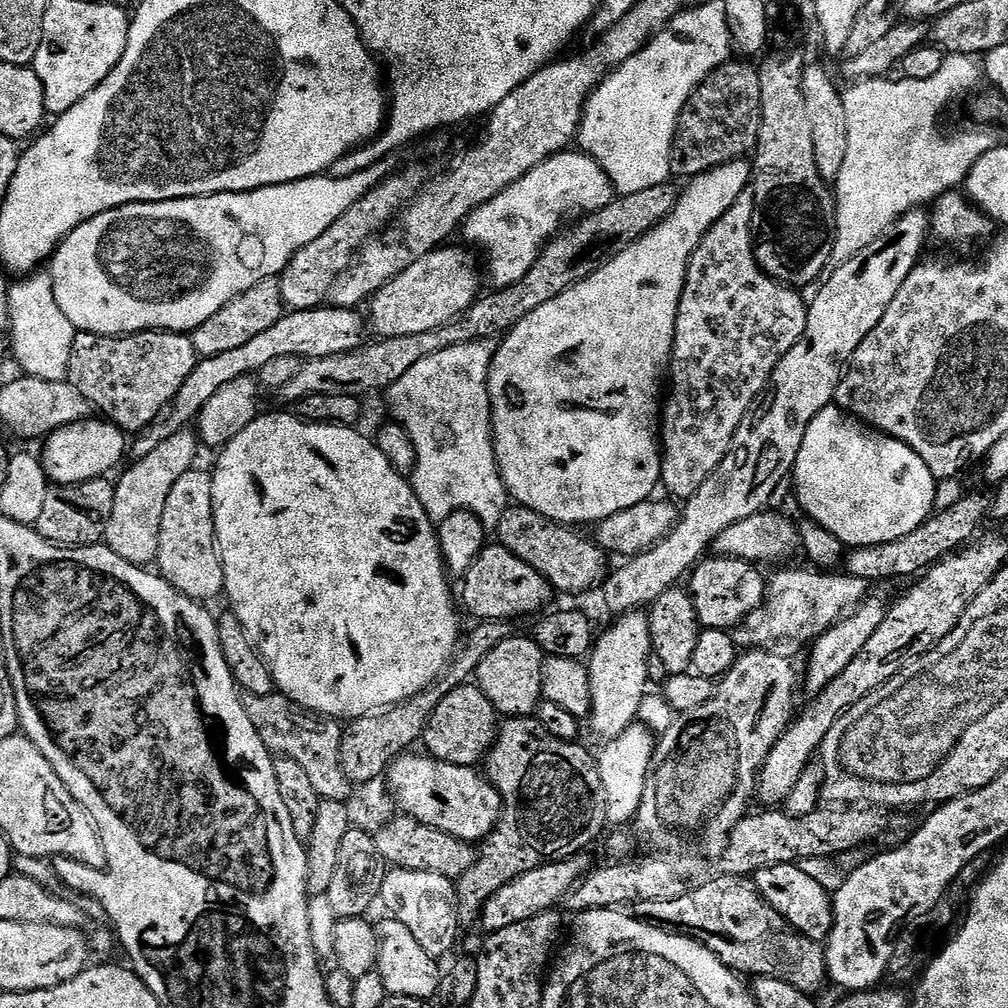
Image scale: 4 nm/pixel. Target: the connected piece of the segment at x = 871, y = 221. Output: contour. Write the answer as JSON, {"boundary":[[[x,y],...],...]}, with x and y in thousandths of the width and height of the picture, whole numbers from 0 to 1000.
{"boundary":[[[938,55],[935,69],[931,69],[927,77],[885,78],[851,79],[841,85],[841,88],[838,86],[835,91],[839,105],[839,161],[835,161],[835,169],[827,180],[829,239],[825,249],[826,263],[837,262],[843,256],[847,256],[847,252],[859,248],[859,244],[863,244],[867,236],[875,233],[885,225],[888,218],[895,216],[899,211],[916,207],[932,194],[951,188],[962,173],[963,166],[990,143],[987,133],[979,131],[976,127],[948,131],[945,135],[936,135],[933,132],[933,118],[936,117],[940,102],[951,95],[959,96],[967,92],[968,82],[973,82],[974,71],[965,57]]]}

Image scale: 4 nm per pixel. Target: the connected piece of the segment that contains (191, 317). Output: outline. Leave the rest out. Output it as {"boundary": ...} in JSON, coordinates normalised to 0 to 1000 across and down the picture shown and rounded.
{"boundary":[[[385,157],[376,159],[367,169],[347,173],[347,177],[333,179],[327,173],[318,173],[303,179],[293,179],[287,183],[253,187],[247,190],[217,190],[211,194],[186,194],[180,198],[158,198],[152,202],[126,202],[120,206],[105,208],[78,222],[60,241],[60,245],[52,251],[50,271],[58,304],[62,306],[62,310],[65,312],[76,327],[92,329],[98,333],[129,333],[132,329],[152,327],[189,331],[196,323],[200,323],[200,319],[204,319],[204,315],[216,312],[216,308],[220,308],[220,304],[224,304],[224,300],[228,300],[239,294],[244,288],[256,284],[256,280],[277,275],[278,271],[282,269],[282,265],[292,256],[292,252],[296,252],[296,248],[300,248],[300,244],[308,244],[308,240],[312,240],[312,236],[323,232],[323,228],[327,228],[327,224],[331,224],[331,220],[335,220],[335,216],[339,216],[339,212],[343,212],[343,208],[347,208],[347,204],[351,204],[351,200],[355,200],[363,192],[367,192],[367,188],[371,188],[377,182],[390,174],[389,161]]]}

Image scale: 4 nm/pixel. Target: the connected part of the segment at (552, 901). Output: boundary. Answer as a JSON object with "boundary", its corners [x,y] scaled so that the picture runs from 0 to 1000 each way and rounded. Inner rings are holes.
{"boundary":[[[572,847],[562,853],[552,853],[549,857],[540,857],[537,861],[522,863],[514,871],[502,875],[498,883],[491,885],[480,896],[474,910],[474,917],[481,921],[481,926],[487,927],[494,923],[502,923],[502,919],[510,919],[514,915],[522,915],[539,905],[547,905],[559,894],[560,889],[584,864],[582,848]]]}

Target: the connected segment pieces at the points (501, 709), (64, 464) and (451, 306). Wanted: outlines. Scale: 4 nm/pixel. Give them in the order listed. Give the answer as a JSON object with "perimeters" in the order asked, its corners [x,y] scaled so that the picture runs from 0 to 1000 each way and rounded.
{"perimeters":[[[[509,629],[504,635],[494,637],[494,641],[490,641],[490,645],[486,645],[482,653],[478,653],[478,657],[472,662],[470,675],[482,688],[482,692],[486,692],[497,711],[527,711],[535,703],[540,689],[538,665],[541,654],[540,647],[531,634],[524,632],[523,635],[516,629]]],[[[88,415],[79,420],[62,424],[47,434],[41,460],[49,477],[55,480],[79,480],[82,477],[100,475],[125,452],[127,437],[118,424],[107,417]]],[[[438,244],[432,250],[423,252],[423,256],[415,256],[415,260],[411,260],[411,264],[404,266],[399,272],[395,272],[390,278],[386,278],[383,284],[379,284],[373,293],[367,299],[369,305],[369,319],[367,315],[367,325],[374,330],[374,334],[380,335],[383,333],[398,333],[399,331],[419,331],[419,327],[431,327],[431,323],[438,323],[442,319],[446,319],[454,312],[458,312],[458,308],[462,308],[469,302],[470,299],[477,293],[478,287],[476,282],[472,279],[472,270],[468,267],[468,262],[464,259],[464,254],[456,246],[444,246],[445,244]]]]}

